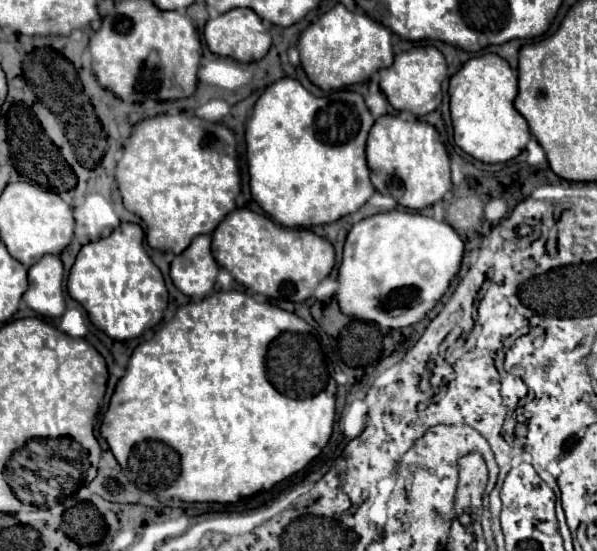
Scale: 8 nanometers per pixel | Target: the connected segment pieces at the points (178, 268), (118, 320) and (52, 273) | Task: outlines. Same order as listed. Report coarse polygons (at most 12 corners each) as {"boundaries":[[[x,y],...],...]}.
{"boundaries":[[[195,236],[171,262],[187,296],[207,296],[219,266],[211,236]],[[129,222],[79,250],[67,292],[113,340],[167,308],[165,280]],[[43,256],[29,268],[23,300],[37,314],[65,312],[63,262]]]}

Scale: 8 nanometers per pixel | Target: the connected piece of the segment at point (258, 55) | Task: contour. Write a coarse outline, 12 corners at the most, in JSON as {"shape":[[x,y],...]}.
{"shape":[[233,8],[205,24],[213,54],[241,64],[271,48],[251,8]]}

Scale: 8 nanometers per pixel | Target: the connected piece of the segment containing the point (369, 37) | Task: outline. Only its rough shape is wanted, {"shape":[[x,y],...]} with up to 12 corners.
{"shape":[[337,4],[299,36],[323,92],[393,64],[391,32]]}

